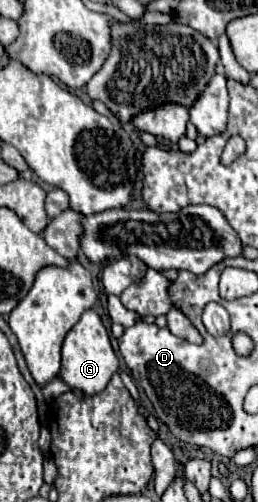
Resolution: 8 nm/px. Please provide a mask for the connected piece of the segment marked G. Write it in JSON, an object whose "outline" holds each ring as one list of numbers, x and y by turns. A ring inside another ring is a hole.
{"outline":[[87,310,81,320,69,330,65,342,63,342,63,364,59,378,71,386,73,390,81,390,83,394,97,394,103,392,109,384,111,376,119,370,119,358,111,348,109,334,95,310]]}

